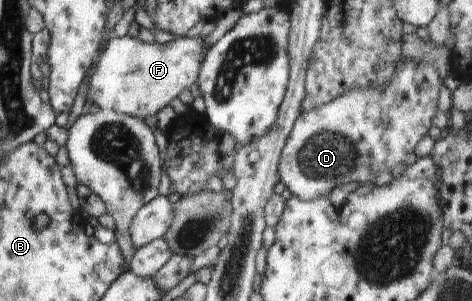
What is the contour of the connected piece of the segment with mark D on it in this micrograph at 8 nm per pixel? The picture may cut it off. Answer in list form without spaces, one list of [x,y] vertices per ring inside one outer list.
[[[402,58],[395,67],[394,76],[383,89],[350,89],[325,105],[298,115],[282,147],[277,168],[279,181],[285,184],[292,195],[309,201],[319,196],[327,197],[332,188],[339,184],[372,183],[376,174],[390,172],[394,166],[405,160],[409,152],[414,152],[416,144],[428,134],[430,121],[438,110],[438,88],[443,80],[428,63]]]

